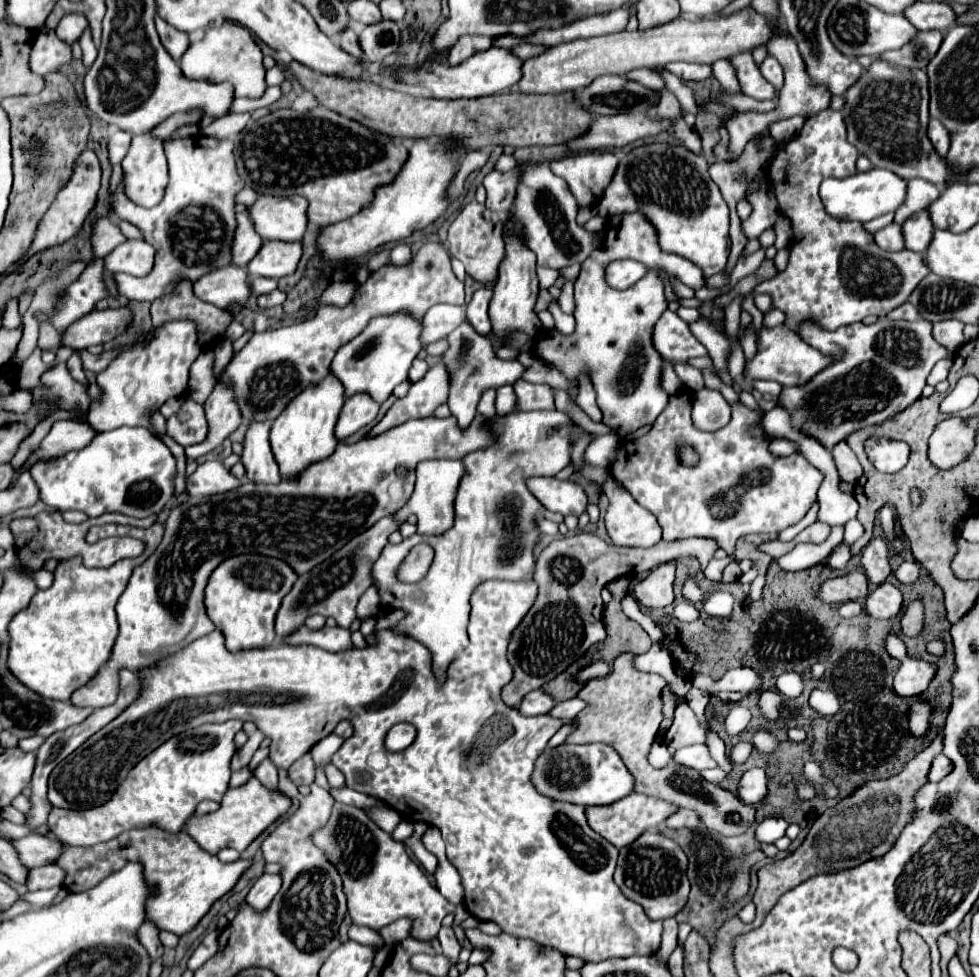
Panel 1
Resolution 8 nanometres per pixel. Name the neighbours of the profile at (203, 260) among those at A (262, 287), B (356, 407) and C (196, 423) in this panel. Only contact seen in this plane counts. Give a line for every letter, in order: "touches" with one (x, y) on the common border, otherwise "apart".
A: apart
B: apart
C: apart

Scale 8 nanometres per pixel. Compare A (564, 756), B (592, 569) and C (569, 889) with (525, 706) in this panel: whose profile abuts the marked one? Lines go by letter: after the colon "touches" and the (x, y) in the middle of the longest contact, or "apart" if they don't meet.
A: apart
B: touches (525, 694)
C: touches (530, 716)

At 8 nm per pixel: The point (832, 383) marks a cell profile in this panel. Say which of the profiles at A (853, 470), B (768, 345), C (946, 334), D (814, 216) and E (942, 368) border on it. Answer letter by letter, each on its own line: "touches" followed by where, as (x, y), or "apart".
A: touches (838, 442)
B: touches (813, 348)
C: touches (938, 342)
D: touches (825, 327)
E: touches (933, 367)

